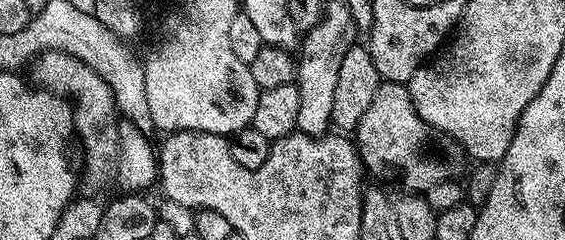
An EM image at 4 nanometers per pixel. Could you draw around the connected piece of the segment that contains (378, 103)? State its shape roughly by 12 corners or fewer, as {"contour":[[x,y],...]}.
{"contour":[[378,86],[356,130],[369,176],[421,194],[461,178],[461,145]]}

